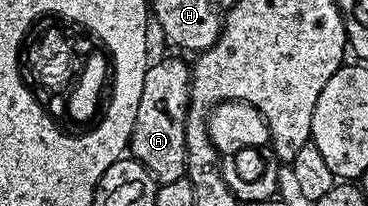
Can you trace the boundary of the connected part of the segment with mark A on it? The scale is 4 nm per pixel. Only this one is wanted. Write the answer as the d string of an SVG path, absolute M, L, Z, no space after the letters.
M158 59L149 64L144 73L144 89L140 105L136 105L134 124L131 127L129 158L134 159L161 185L183 178L186 173L184 129L186 110L191 107L190 76L192 67L182 59Z

